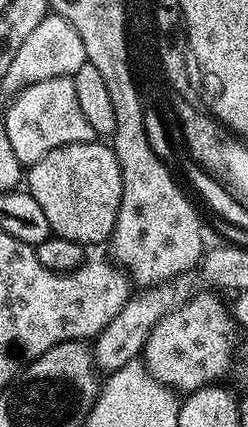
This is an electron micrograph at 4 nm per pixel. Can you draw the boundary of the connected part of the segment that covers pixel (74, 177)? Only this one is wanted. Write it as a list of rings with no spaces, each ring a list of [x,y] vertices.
[[[75,142],[54,148],[26,170],[26,189],[38,200],[53,235],[81,242],[85,248],[111,239],[122,204],[120,165],[111,145],[103,146],[102,142]]]

